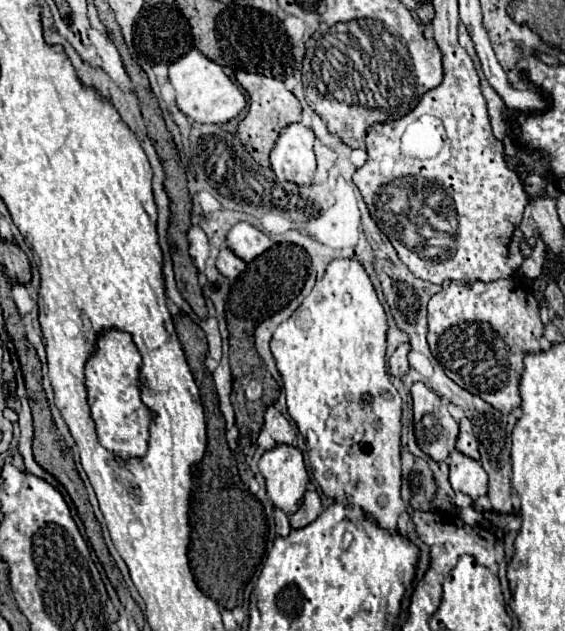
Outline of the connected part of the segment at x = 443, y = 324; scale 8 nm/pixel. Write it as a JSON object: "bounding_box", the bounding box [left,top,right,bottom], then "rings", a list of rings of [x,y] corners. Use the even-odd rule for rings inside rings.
{"bounding_box":[427,279,543,415],"rings":[[[499,279],[491,283],[449,283],[439,293],[435,293],[427,307],[429,333],[427,343],[435,359],[443,365],[445,375],[455,381],[459,387],[479,395],[503,415],[511,413],[521,405],[519,397],[519,379],[523,373],[523,357],[527,353],[539,353],[539,339],[543,337],[543,325],[539,319],[539,305],[529,289],[513,279]]]}

